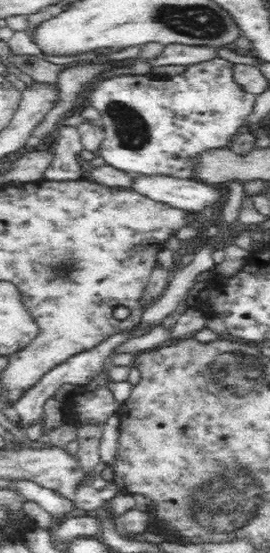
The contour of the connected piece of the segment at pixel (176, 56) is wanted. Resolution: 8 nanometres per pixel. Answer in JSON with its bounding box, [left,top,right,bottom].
[146,44,219,67]

